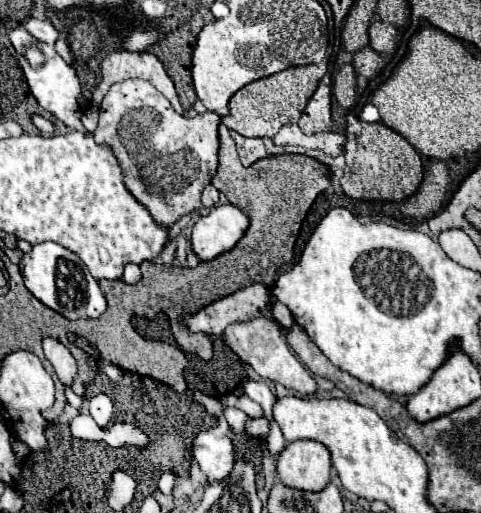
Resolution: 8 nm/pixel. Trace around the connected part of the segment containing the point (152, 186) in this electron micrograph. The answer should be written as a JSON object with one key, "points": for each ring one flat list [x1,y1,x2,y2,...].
{"points":[[125,80,107,92,99,110,99,126,93,132,97,144,109,144,113,154,117,156,125,180,125,188,145,204,147,212,153,216,157,224,163,228,171,228,179,218,185,214,201,208,201,192,211,182,217,170,217,150,219,150,219,136,217,126,221,118,213,112,205,112,203,116,187,118,179,116,169,100,157,92,145,80]]}

